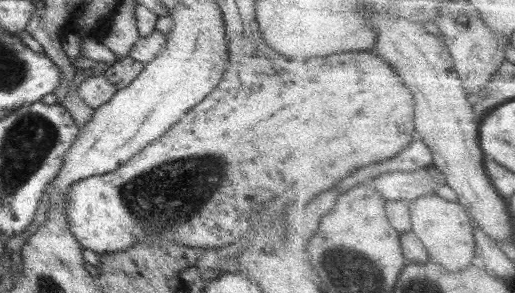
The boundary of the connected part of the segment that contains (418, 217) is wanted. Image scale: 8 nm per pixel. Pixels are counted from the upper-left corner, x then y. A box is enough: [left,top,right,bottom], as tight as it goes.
[411,195,479,270]

